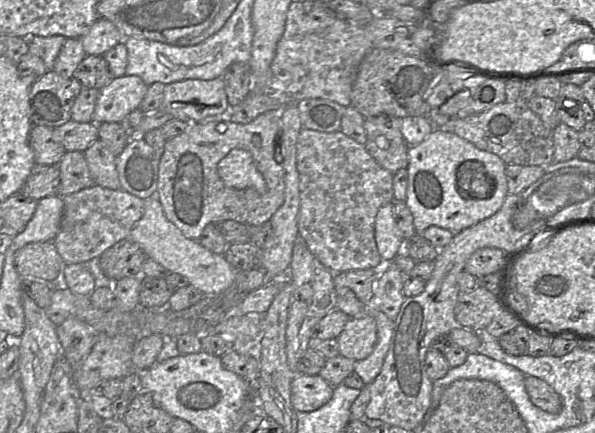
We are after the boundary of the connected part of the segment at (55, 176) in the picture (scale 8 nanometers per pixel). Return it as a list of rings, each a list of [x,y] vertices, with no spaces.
[[[35,165],[27,177],[20,192],[36,201],[57,195],[60,183],[60,169],[58,165]]]

